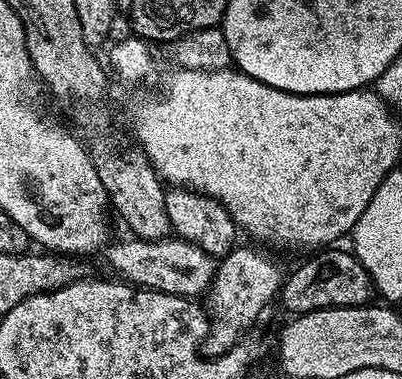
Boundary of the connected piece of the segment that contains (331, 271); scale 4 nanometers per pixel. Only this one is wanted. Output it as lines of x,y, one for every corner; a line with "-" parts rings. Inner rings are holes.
325,247
314,252
310,261
305,261
293,274
286,276
281,283
279,294
279,305
289,312
289,315
300,315
310,313
316,309
342,309
348,305
367,305
374,300
375,290
373,287
373,277
363,267
361,260
357,258
348,248

